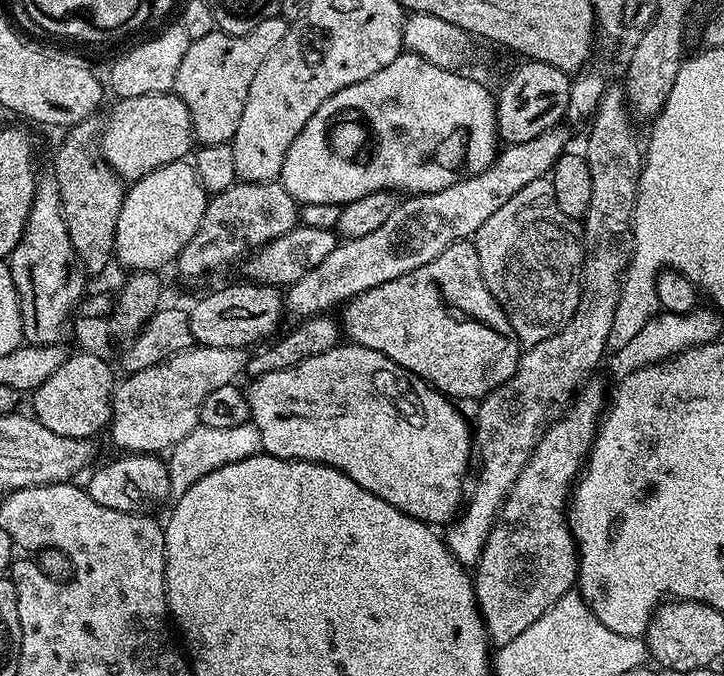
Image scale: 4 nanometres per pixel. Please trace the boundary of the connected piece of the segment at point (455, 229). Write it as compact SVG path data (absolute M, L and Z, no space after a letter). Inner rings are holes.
M557 126L538 134L538 138L530 138L530 142L501 147L492 165L482 170L482 174L454 182L454 186L446 186L446 190L421 192L401 199L394 214L390 214L378 230L363 238L337 243L336 248L330 250L330 255L310 270L310 274L291 284L286 292L287 311L289 308L294 315L300 316L296 318L327 313L332 310L328 308L335 304L343 305L374 286L382 286L382 282L402 278L402 274L410 274L410 270L418 270L418 266L426 266L426 262L430 262L430 258L438 258L446 246L475 237L482 222L492 217L501 206L506 206L506 202L518 194L522 186L530 186L530 182L551 173L554 162L569 147L568 136L562 129Z

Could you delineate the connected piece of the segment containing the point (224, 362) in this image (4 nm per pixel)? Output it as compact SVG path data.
M205 344L167 356L153 368L138 370L119 381L112 397L112 440L128 454L164 454L197 426L202 398L218 386L236 384L247 369L249 353L242 348Z

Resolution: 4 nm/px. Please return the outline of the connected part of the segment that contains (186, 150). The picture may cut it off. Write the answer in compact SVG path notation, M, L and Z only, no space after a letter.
M159 92L158 94L146 94L138 98L117 99L108 121L102 124L102 131L98 136L98 151L105 164L118 173L121 180L135 182L158 170L158 166L166 166L175 160L183 160L193 151L194 137L190 112L186 106L174 94Z

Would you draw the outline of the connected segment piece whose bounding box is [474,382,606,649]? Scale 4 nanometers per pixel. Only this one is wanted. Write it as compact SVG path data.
M585 383L579 389L574 403L567 409L568 420L553 419L544 429L522 474L518 474L518 482L514 482L510 494L500 507L496 525L490 530L480 560L474 566L476 604L488 630L489 641L497 649L506 646L506 642L514 642L514 638L518 638L522 630L529 628L533 622L538 622L538 618L542 618L542 614L546 614L546 610L550 610L550 606L554 606L554 602L558 602L562 594L573 591L577 583L576 539L568 528L566 509L570 493L585 467L588 451L591 450L596 437L597 421L601 419L606 408L606 388L604 392L602 385L592 383Z

